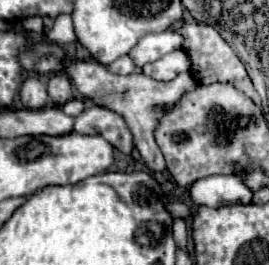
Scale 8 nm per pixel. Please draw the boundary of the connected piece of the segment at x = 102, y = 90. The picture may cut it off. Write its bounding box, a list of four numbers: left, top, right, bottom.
[66,61,196,171]

